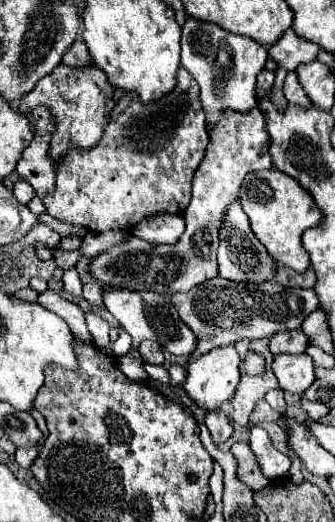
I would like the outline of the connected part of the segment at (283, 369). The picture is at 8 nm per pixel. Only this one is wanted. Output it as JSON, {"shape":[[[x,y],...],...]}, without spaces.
{"shape":[[[308,353],[302,355],[276,355],[272,363],[280,389],[304,395],[314,381],[314,363]]]}

